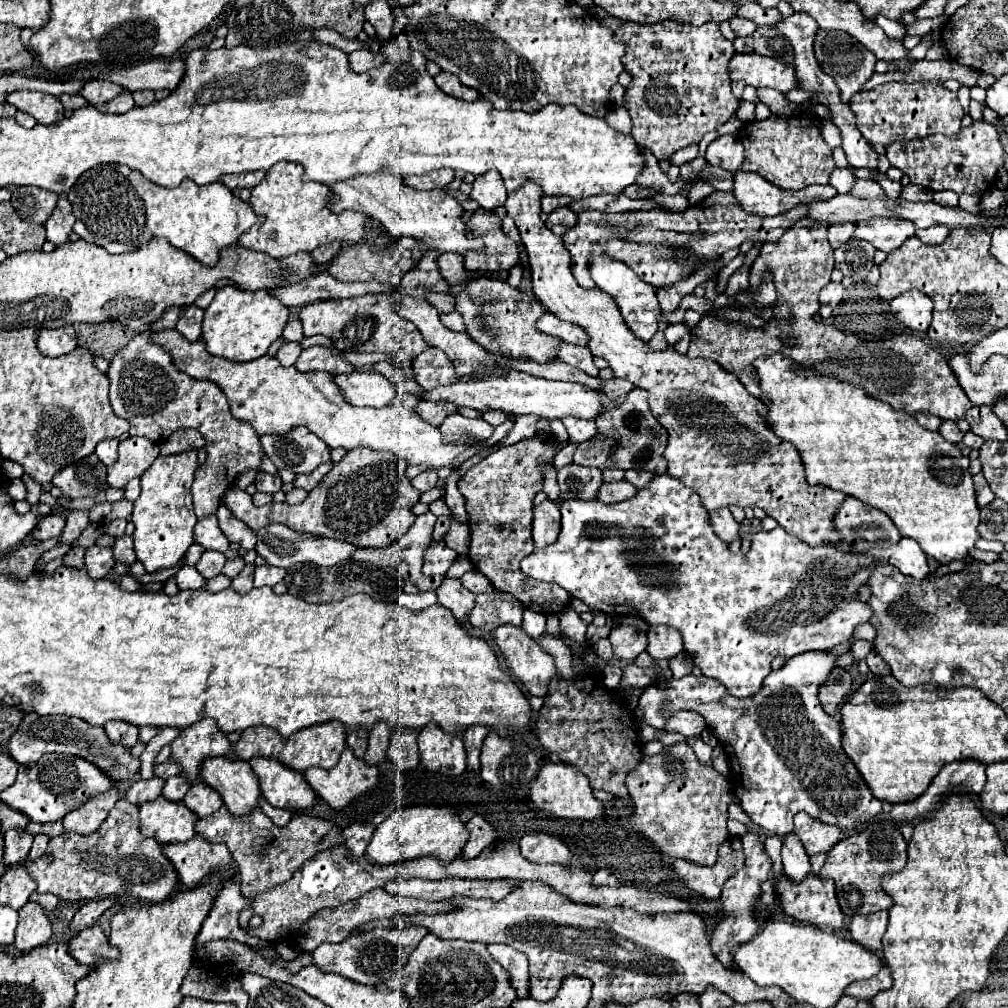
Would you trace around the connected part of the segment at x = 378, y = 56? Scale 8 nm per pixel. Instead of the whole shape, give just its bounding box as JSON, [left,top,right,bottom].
[350,49,384,73]

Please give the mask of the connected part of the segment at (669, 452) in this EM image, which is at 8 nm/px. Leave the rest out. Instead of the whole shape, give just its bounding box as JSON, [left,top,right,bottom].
[504,181,852,553]

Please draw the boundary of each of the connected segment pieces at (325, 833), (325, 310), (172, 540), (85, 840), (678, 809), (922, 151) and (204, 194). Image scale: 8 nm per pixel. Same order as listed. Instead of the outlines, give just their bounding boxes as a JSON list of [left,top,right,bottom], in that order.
[[194,805,346,899],[300,295,430,377],[132,449,198,571],[20,799,178,903],[626,743,734,865],[886,121,1004,195],[68,163,264,267]]

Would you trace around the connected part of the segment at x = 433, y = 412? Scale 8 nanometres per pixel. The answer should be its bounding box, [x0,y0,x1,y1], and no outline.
[412,401,458,425]

